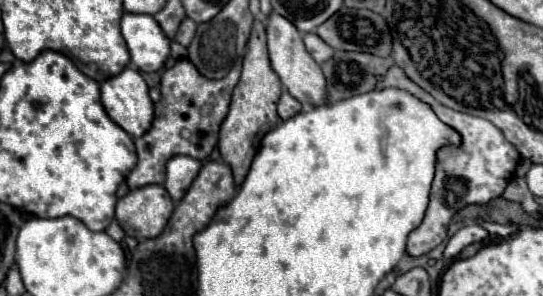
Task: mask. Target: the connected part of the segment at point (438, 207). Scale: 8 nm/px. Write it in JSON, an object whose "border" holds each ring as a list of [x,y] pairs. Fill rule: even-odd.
{"border":[[[392,66],[386,74],[386,78],[382,82],[378,82],[378,88],[386,88],[386,86],[408,90],[410,94],[418,96],[420,100],[428,102],[442,122],[450,124],[452,128],[456,128],[462,134],[462,144],[458,148],[446,146],[438,152],[436,178],[432,184],[430,206],[426,210],[422,224],[408,236],[408,254],[412,258],[418,258],[418,256],[428,254],[430,250],[434,250],[438,244],[442,244],[446,240],[448,224],[458,210],[462,210],[468,204],[488,204],[492,198],[498,198],[504,192],[504,188],[508,186],[508,180],[512,180],[512,176],[514,176],[514,168],[520,162],[520,154],[492,122],[442,106],[428,92],[424,92],[420,86],[416,86],[398,66]]]}

